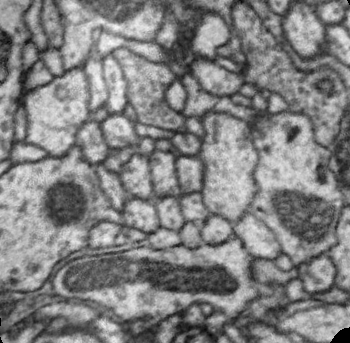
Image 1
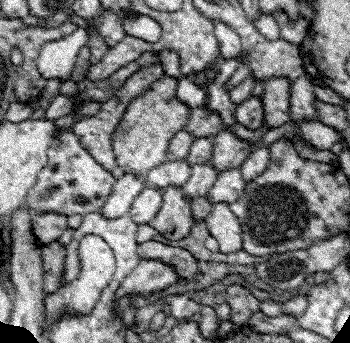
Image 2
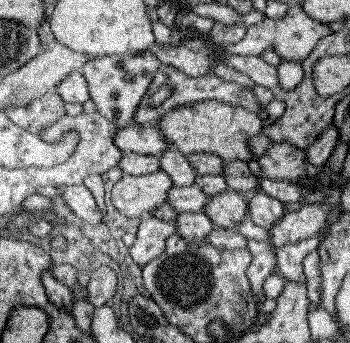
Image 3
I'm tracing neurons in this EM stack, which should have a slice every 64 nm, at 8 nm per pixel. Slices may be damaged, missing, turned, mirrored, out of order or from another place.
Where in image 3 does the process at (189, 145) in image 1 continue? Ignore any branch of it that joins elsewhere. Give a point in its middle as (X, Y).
(238, 176)

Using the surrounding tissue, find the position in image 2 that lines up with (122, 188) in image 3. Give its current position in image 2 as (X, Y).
(164, 226)

